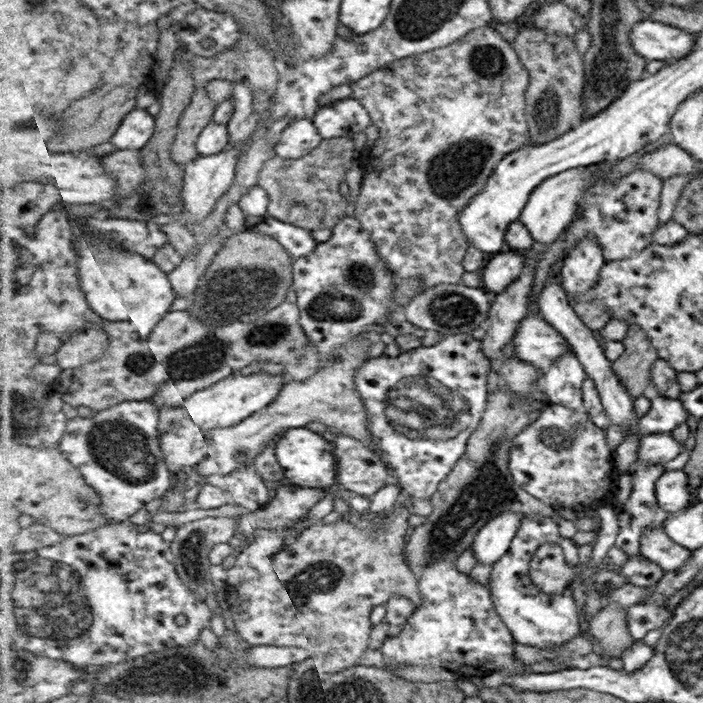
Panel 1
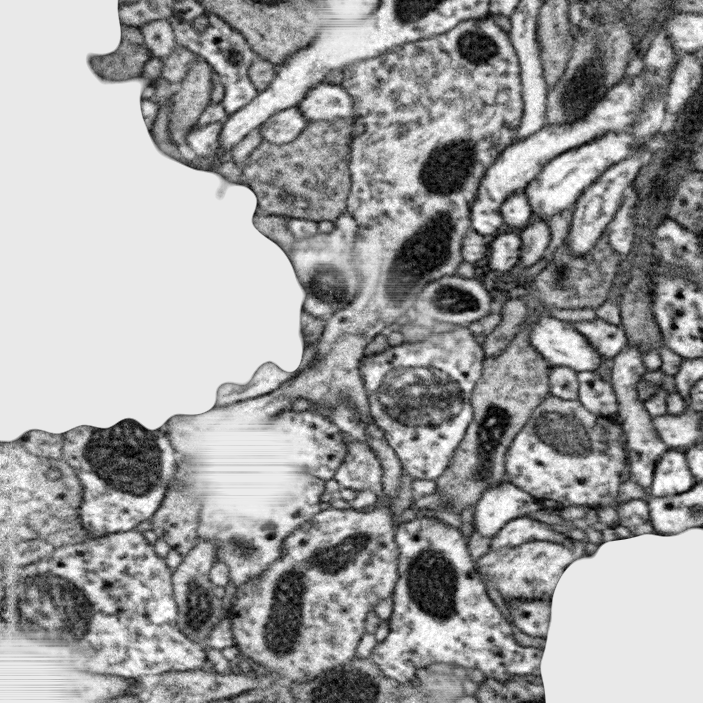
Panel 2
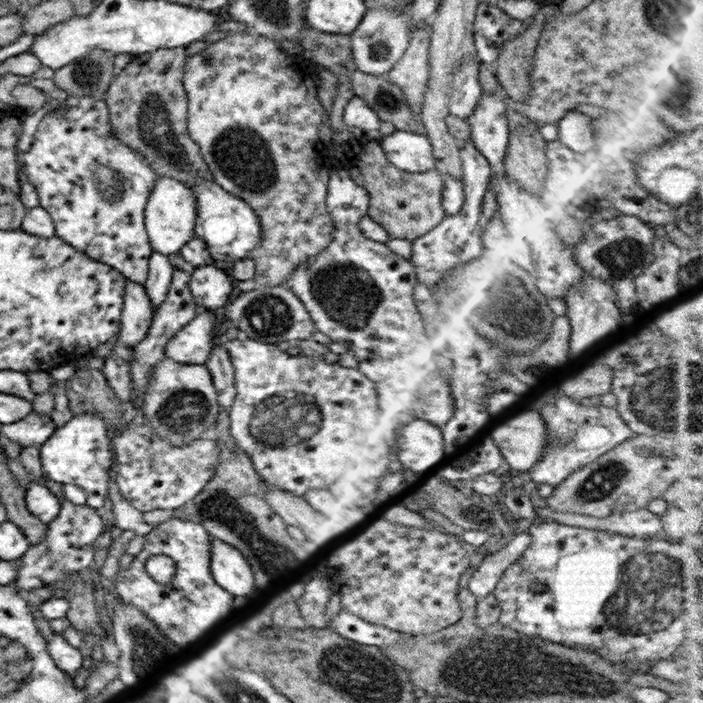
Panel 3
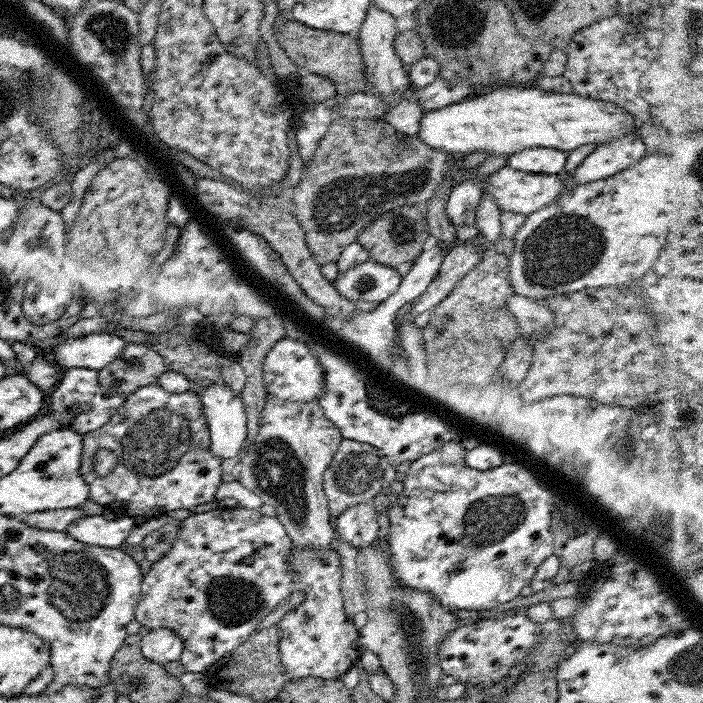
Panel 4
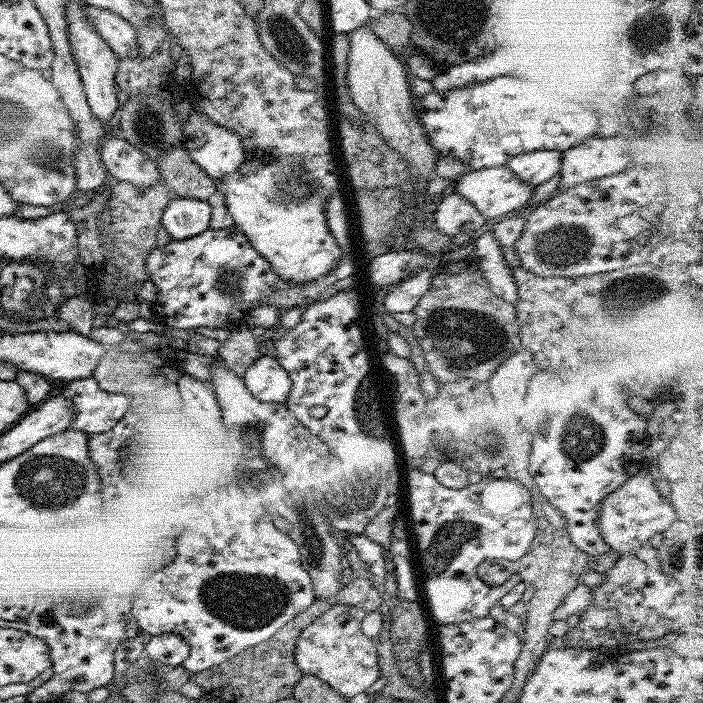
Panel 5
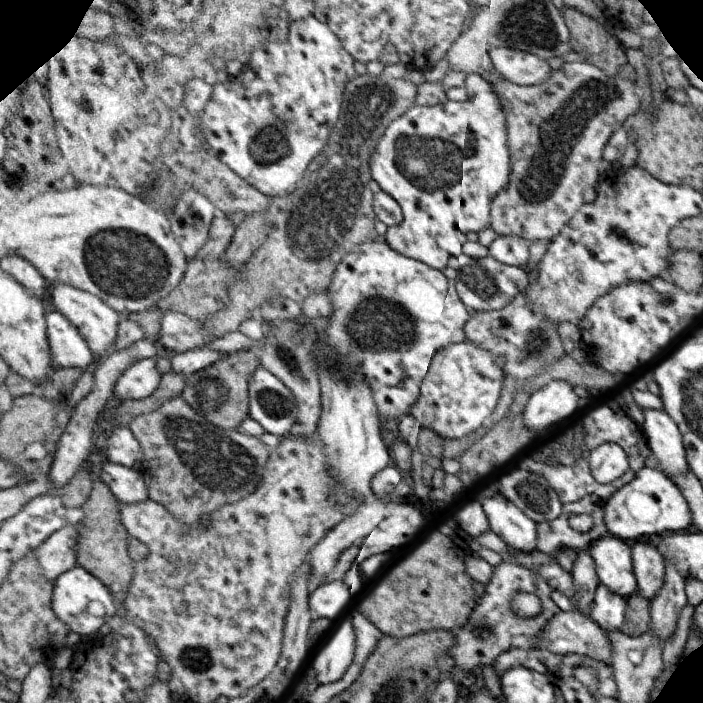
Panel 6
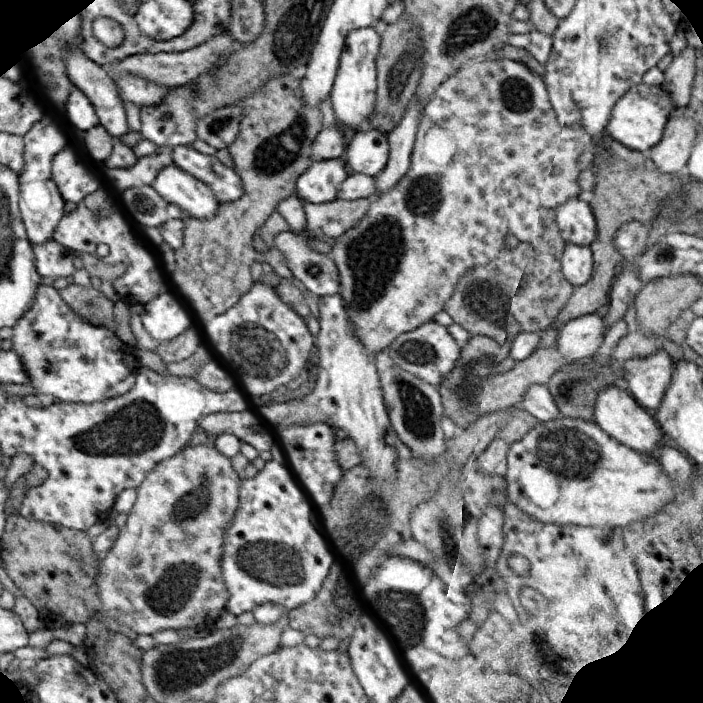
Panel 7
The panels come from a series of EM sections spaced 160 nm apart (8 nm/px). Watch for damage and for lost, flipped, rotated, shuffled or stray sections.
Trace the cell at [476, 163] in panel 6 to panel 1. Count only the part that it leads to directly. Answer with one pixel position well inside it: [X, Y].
[289, 504]

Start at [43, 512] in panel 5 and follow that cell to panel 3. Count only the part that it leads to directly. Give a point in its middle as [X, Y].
[40, 501]

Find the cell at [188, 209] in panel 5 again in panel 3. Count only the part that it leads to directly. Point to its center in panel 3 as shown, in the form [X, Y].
[210, 288]

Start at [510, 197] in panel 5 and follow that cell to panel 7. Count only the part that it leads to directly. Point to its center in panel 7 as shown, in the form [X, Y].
[616, 413]

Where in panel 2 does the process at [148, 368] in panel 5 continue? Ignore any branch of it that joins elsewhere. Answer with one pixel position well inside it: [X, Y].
[597, 397]

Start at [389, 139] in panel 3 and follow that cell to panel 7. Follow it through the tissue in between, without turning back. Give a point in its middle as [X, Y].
[576, 265]

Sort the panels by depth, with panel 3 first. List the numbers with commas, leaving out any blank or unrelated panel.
3, 1, 2, 7, 6, 4, 5

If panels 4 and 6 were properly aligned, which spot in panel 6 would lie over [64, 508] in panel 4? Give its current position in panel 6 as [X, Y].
[661, 463]

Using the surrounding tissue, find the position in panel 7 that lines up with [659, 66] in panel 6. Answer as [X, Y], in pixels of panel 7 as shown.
[45, 632]

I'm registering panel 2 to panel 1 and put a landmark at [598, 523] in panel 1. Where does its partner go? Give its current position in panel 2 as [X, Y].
[593, 511]

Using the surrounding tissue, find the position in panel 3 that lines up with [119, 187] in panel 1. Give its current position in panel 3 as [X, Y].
[598, 177]

